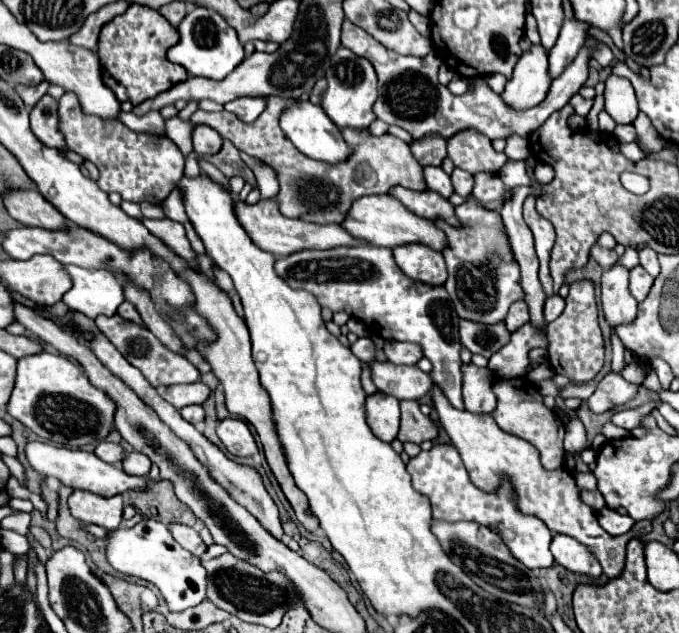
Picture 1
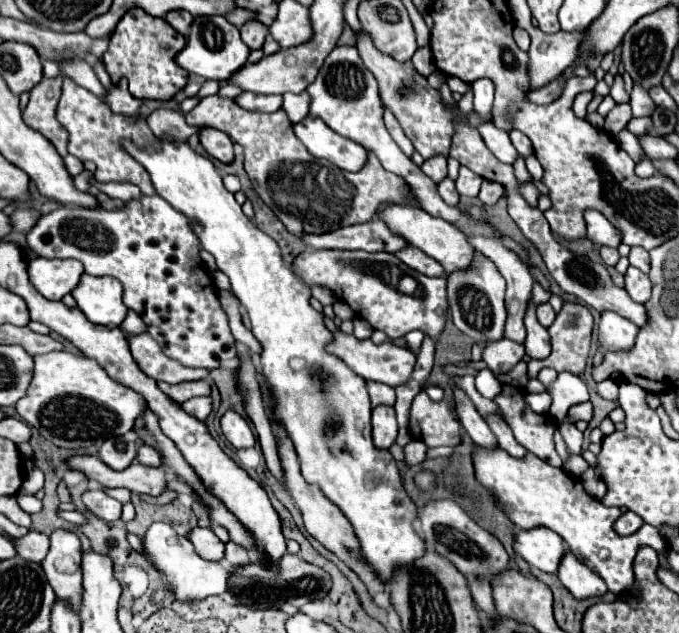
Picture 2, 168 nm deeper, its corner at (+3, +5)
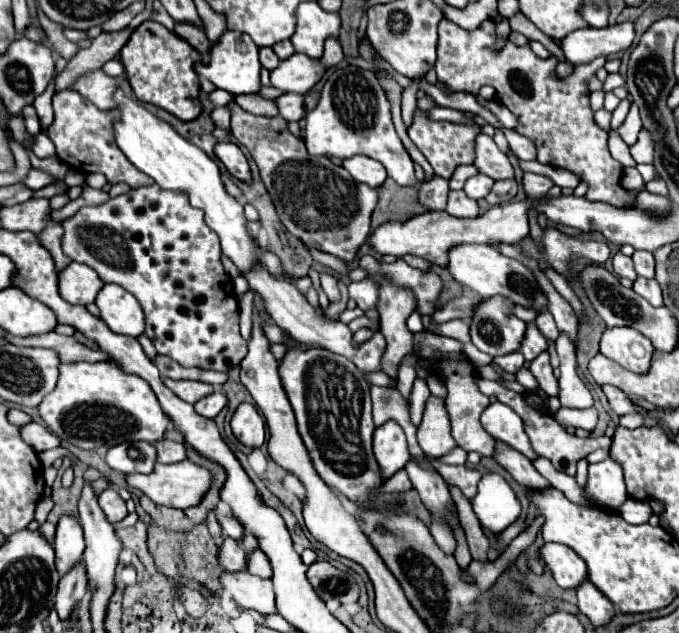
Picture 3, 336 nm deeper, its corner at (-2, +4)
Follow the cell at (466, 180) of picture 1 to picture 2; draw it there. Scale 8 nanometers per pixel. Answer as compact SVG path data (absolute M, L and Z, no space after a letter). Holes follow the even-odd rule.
M461 166L459 170L459 178L457 178L457 192L461 196L469 196L469 198L475 198L479 194L479 188L481 188L481 176L477 176L475 172L471 172L469 168Z

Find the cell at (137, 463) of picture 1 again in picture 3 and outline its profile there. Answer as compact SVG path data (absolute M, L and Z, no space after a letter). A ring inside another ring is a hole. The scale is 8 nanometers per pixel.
M158 441L154 443L156 447L156 461L158 463L178 463L186 459L186 447L182 443L174 443L174 441Z

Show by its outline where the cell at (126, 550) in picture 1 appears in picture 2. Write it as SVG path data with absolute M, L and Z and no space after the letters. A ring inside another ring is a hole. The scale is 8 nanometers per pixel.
M163 522L151 524L143 542L145 542L145 554L153 560L159 574L167 578L169 588L175 592L175 596L179 600L189 602L189 600L197 600L197 598L207 598L211 594L223 594L229 590L229 578L233 574L231 564L203 560L193 550L193 544L187 538L175 534L175 530L169 524L163 524Z

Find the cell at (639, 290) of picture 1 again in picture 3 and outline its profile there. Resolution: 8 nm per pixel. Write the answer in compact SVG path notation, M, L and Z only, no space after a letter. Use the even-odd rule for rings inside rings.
M638 277L632 285L632 289L644 297L648 303L652 303L654 307L662 307L662 289L656 283L656 279L646 279L646 277Z

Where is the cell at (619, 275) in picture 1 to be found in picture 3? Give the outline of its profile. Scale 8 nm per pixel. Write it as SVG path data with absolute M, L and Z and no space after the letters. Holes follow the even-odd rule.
M606 327L600 339L600 353L634 373L650 367L652 351L650 339L632 327Z

